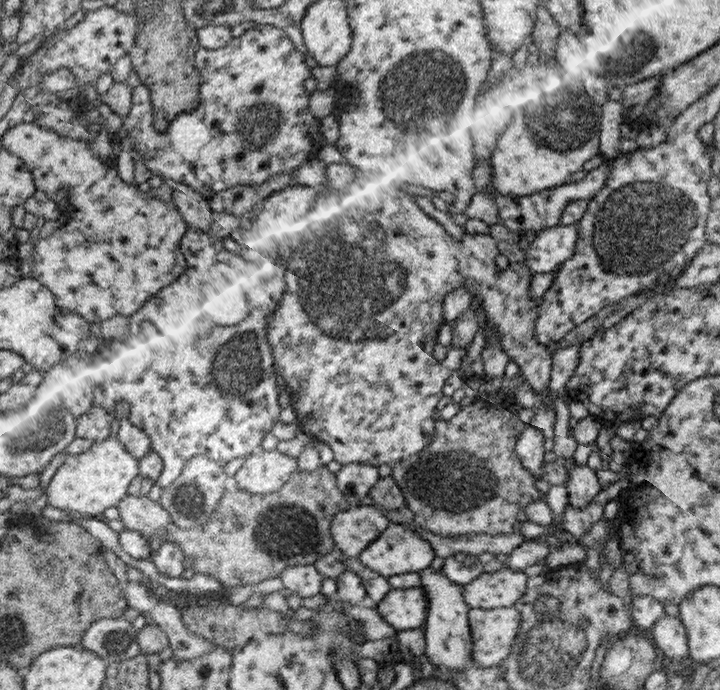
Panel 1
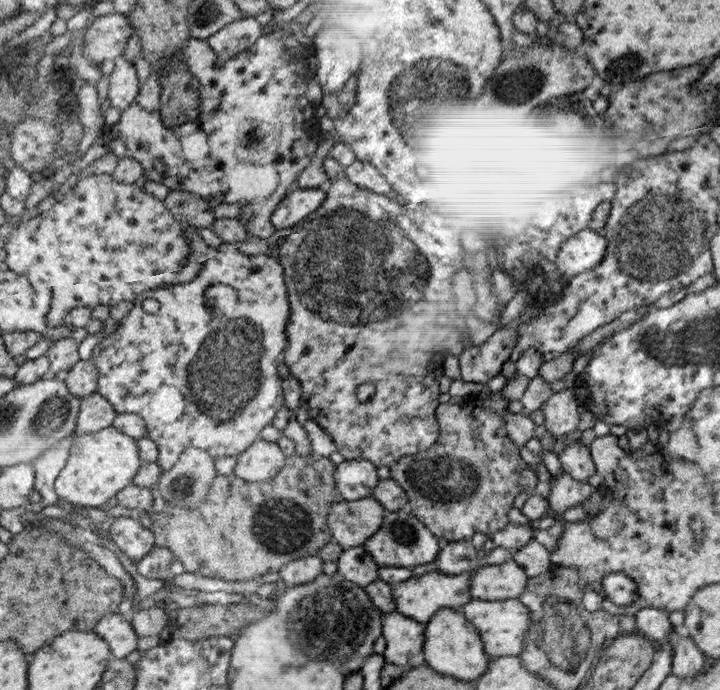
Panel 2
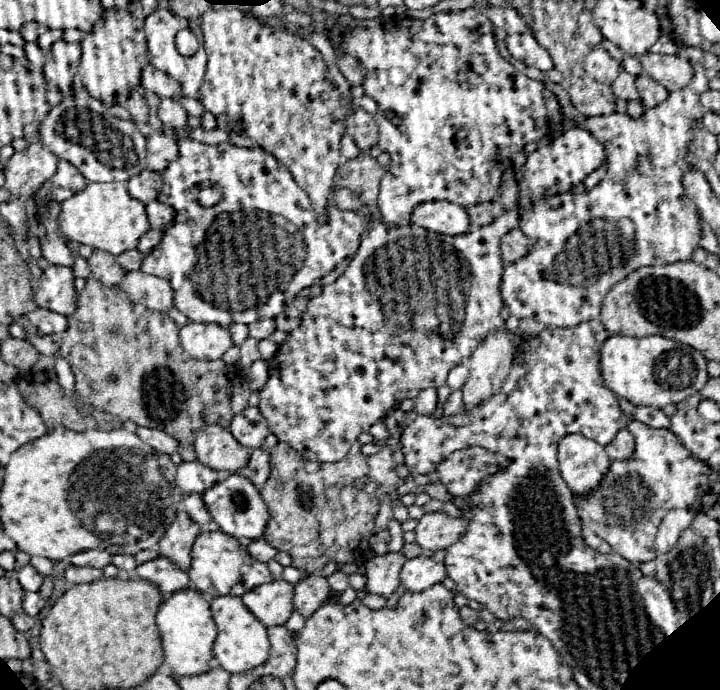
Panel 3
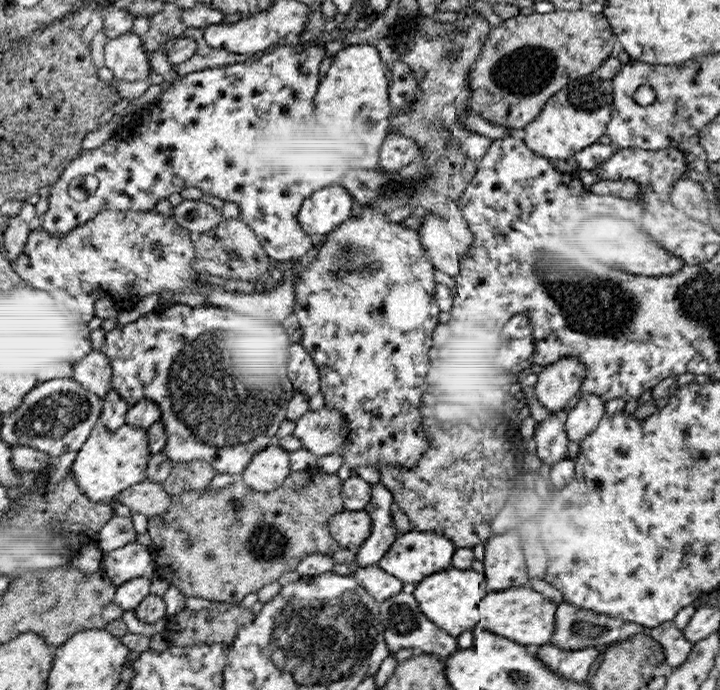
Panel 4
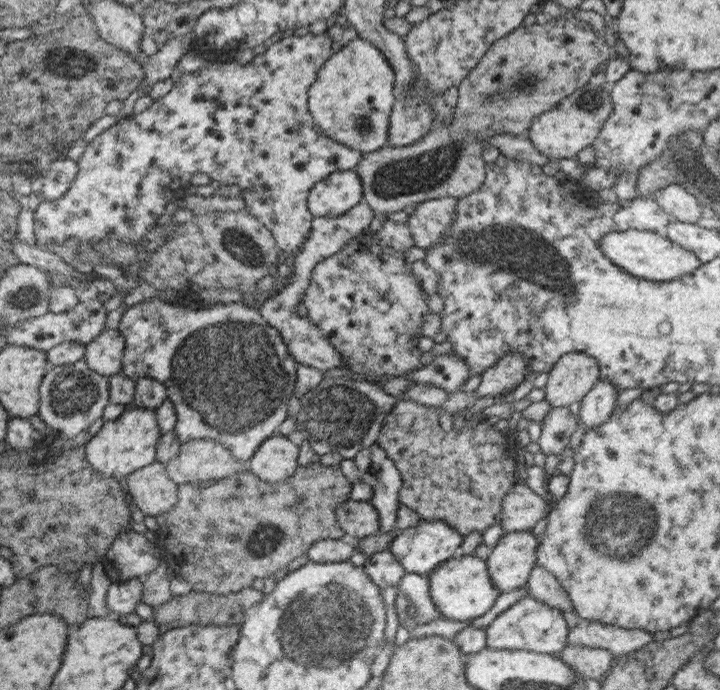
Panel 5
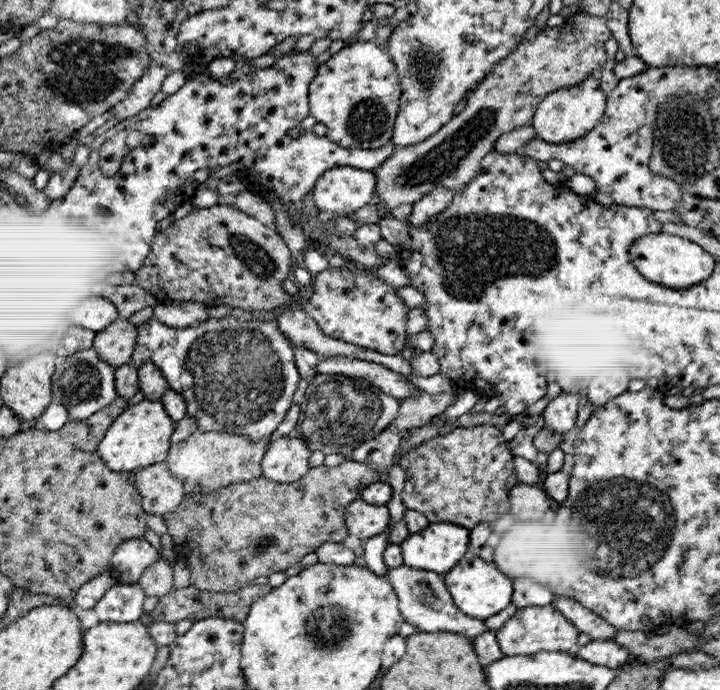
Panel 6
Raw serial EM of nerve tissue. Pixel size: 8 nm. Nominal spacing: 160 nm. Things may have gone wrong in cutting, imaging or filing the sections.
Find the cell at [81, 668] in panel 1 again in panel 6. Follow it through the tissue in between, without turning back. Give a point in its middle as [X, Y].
[116, 658]

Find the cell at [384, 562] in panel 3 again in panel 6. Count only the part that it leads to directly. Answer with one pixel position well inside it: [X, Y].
[561, 414]

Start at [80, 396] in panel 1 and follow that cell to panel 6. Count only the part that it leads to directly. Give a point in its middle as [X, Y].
[116, 344]

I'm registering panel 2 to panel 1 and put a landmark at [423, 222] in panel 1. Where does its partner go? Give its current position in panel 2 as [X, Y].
[439, 230]

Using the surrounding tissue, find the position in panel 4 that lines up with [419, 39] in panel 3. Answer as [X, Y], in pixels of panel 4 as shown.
[163, 114]

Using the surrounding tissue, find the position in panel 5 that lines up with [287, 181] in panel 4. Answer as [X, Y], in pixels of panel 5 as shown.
[287, 170]

